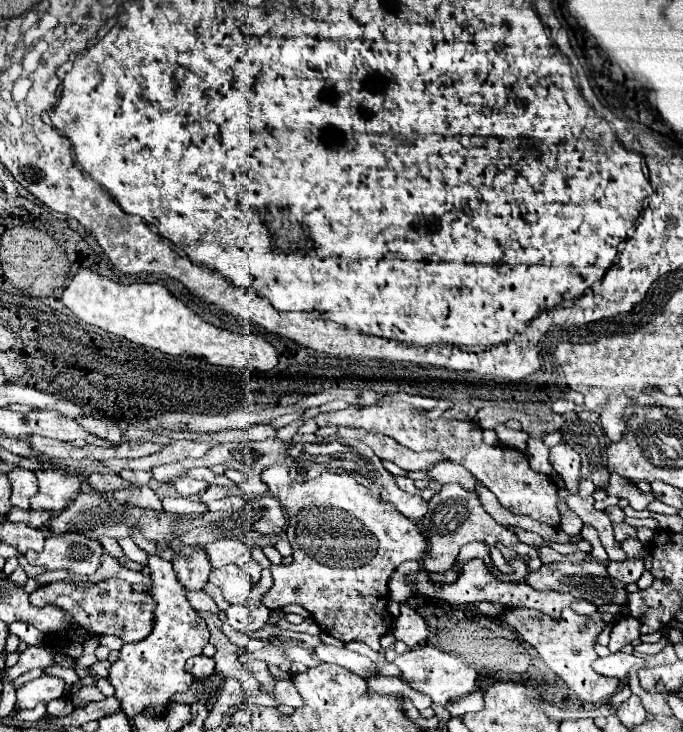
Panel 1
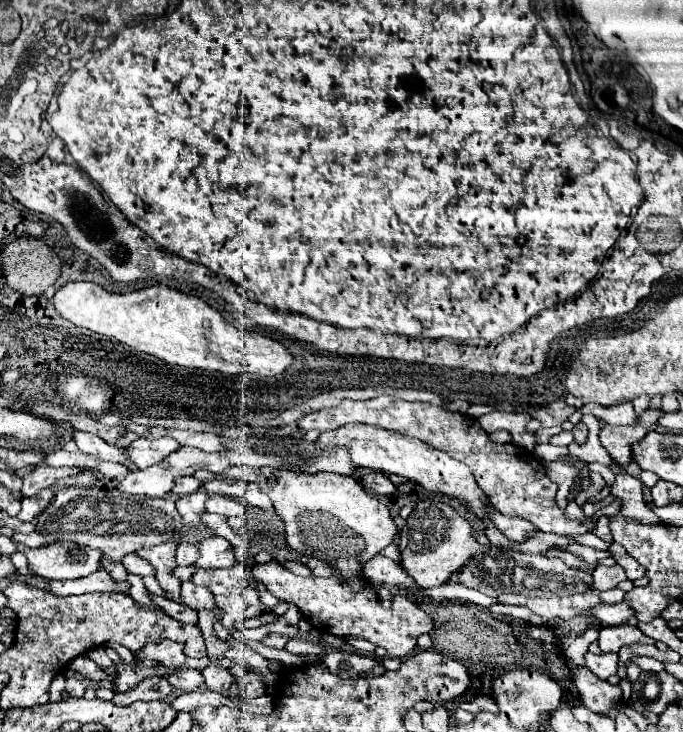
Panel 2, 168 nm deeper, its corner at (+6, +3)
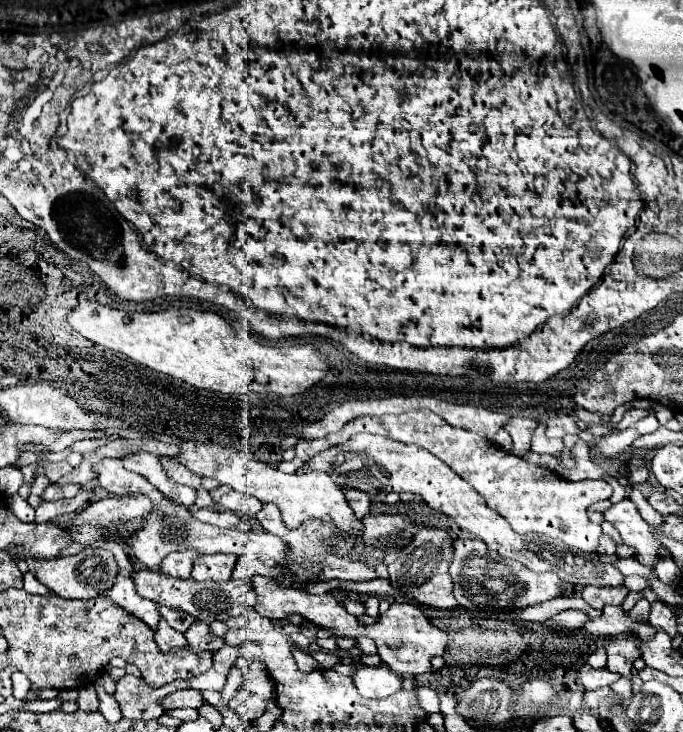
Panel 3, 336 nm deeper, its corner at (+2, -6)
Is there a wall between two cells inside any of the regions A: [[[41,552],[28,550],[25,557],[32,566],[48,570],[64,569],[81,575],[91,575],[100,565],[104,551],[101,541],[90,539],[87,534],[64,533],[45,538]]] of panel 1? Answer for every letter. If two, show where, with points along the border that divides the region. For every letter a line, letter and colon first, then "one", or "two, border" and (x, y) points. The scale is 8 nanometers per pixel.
A: one

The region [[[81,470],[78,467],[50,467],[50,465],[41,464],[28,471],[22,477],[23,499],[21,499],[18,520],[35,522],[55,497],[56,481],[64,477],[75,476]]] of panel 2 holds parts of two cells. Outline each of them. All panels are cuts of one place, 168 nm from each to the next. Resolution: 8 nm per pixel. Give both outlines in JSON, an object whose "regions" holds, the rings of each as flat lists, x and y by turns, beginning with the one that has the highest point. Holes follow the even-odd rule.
{"regions":[[[41,464,28,471,22,477,21,493,23,497,35,497,46,488,54,488,56,481,64,479,64,477,75,476,82,469,78,467,50,467,50,465]],[[46,488,42,489,35,497,23,497,21,499,21,509,17,516,18,520,22,522,35,522,37,517,48,508,53,497,55,497,55,492,56,489]]]}

